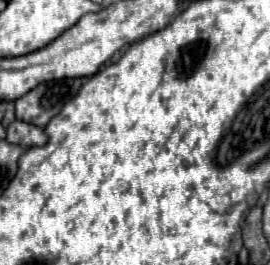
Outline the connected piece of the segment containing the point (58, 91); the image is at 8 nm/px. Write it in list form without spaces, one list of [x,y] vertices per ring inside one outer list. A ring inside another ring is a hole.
[[[80,78],[38,84],[26,96],[16,100],[16,118],[44,128],[64,108],[66,102],[76,98],[80,86],[82,86]]]

